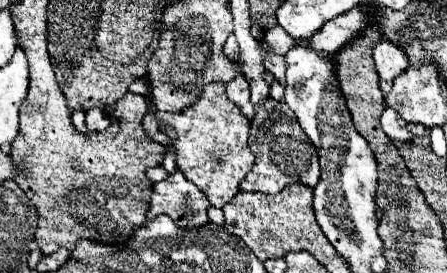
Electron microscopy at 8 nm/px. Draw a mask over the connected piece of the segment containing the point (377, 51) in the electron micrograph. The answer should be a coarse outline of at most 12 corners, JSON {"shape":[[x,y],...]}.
{"shape":[[379,38],[373,48],[381,80],[391,82],[409,60],[399,46]]}

